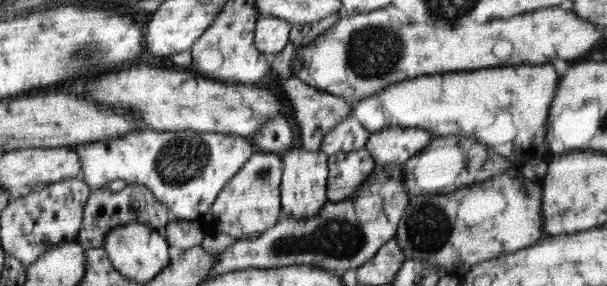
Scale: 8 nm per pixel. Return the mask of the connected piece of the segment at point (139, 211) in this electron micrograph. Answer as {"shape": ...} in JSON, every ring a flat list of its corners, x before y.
{"shape":[[126,185,119,193,112,193,107,187,91,189,89,199,85,203,83,221,81,221,81,230,79,230,77,241,85,249,103,248,105,236,112,227,117,227,128,221,137,221,149,227,163,230,170,218,171,213,167,206,163,205,145,186]]}

